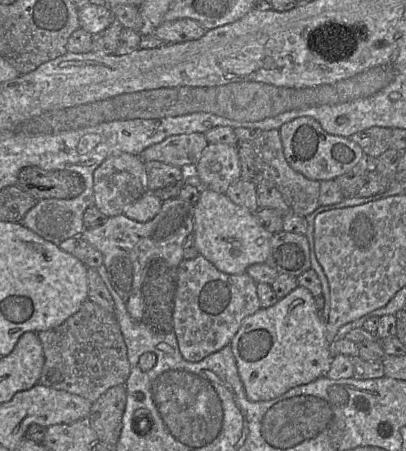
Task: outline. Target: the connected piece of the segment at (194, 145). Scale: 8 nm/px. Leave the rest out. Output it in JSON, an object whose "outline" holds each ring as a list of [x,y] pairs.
{"outline":[[[202,132],[172,135],[144,149],[138,156],[144,162],[161,161],[180,168],[192,169],[208,141]]]}

